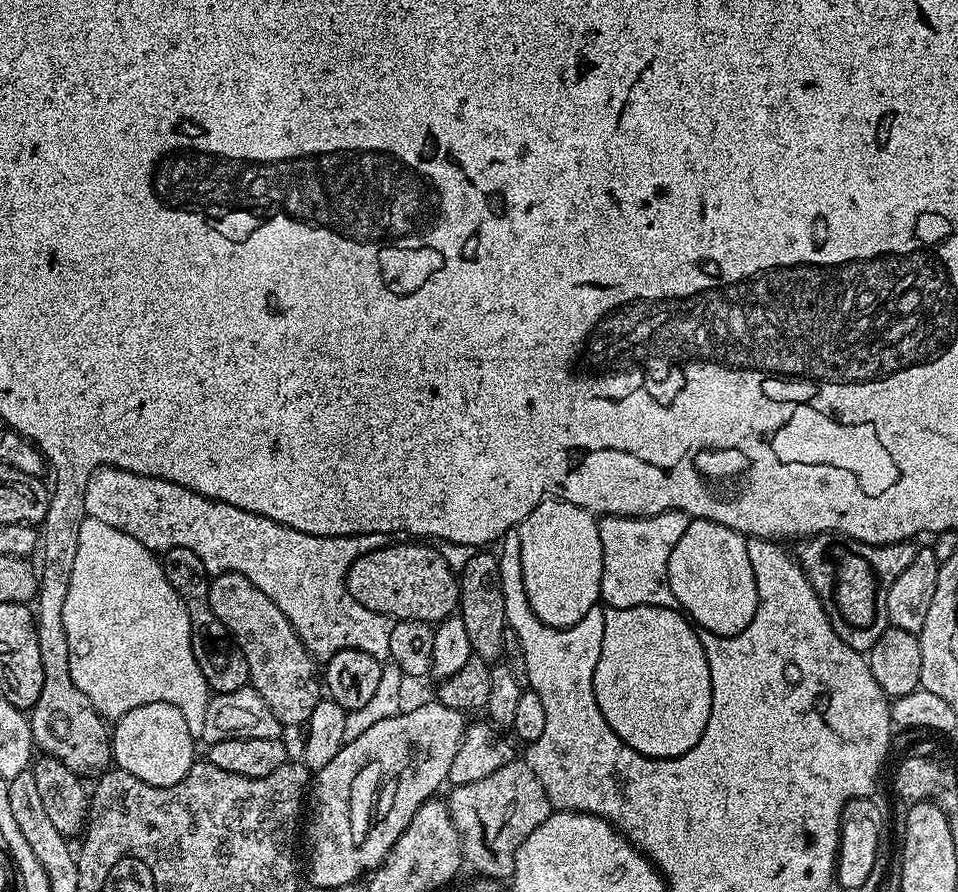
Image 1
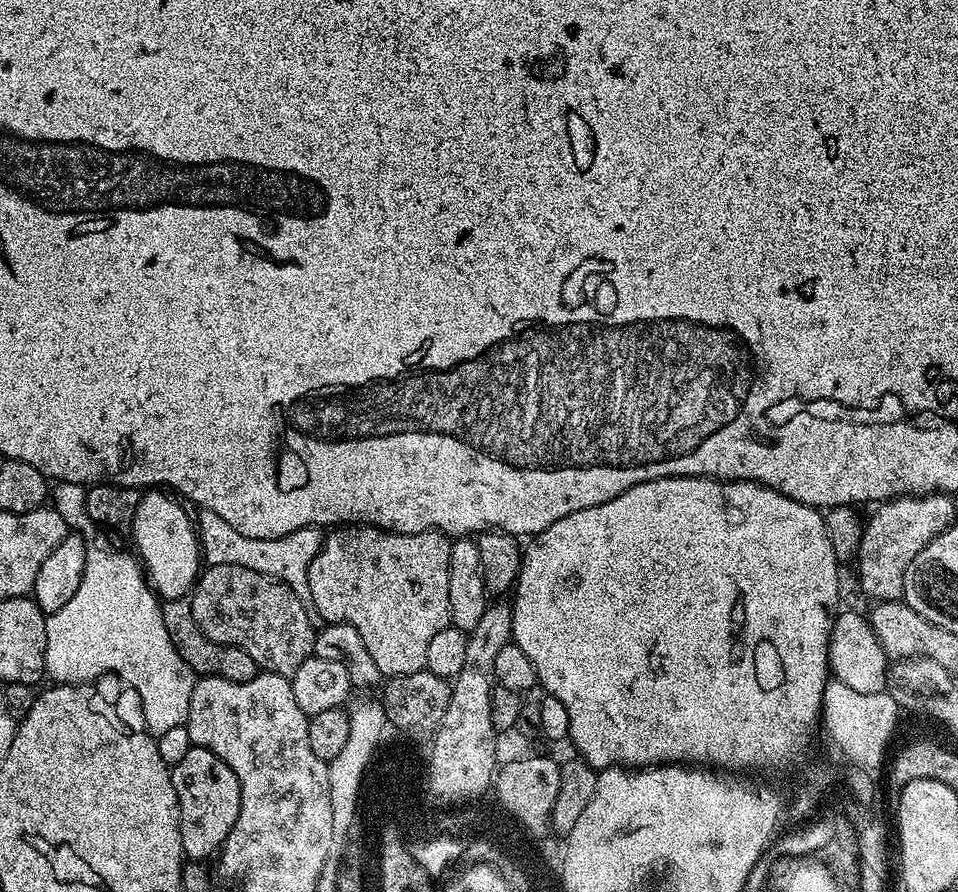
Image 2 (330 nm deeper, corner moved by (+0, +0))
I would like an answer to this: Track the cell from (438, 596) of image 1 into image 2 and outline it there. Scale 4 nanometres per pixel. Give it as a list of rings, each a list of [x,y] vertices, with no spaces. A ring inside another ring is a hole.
[[[354,524],[351,526],[336,526],[325,535],[324,545],[318,550],[314,562],[310,562],[308,571],[308,585],[310,586],[311,607],[315,615],[321,616],[321,621],[330,624],[349,624],[358,630],[358,635],[362,638],[362,643],[374,658],[378,666],[381,677],[391,678],[393,676],[405,676],[415,672],[425,671],[429,667],[430,661],[426,658],[426,650],[430,646],[430,641],[434,639],[434,634],[438,630],[449,627],[452,623],[450,618],[450,550],[452,540],[445,533],[439,530],[431,532],[394,532],[391,530],[381,530],[373,528],[367,524]]]

